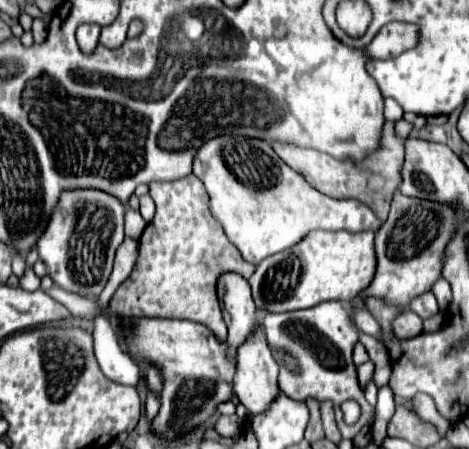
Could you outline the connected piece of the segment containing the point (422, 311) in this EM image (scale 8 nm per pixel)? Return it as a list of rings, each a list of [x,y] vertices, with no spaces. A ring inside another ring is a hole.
[[[425,292],[425,294],[417,296],[417,298],[413,300],[413,304],[409,304],[409,310],[413,310],[419,318],[427,320],[427,318],[439,314],[439,304],[437,304],[433,292]]]

